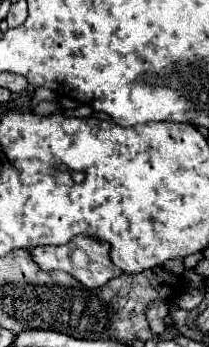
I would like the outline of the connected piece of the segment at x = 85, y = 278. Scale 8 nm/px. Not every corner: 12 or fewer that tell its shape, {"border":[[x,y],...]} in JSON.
{"border":[[74,237],[62,247],[36,247],[44,271],[66,271],[94,289],[120,277],[110,245]]}

